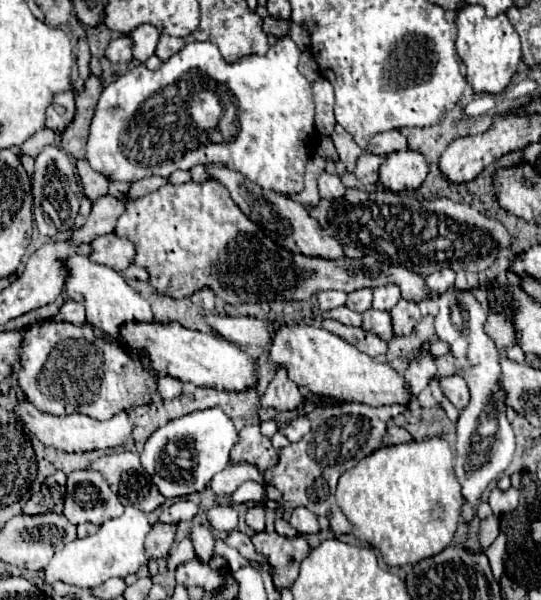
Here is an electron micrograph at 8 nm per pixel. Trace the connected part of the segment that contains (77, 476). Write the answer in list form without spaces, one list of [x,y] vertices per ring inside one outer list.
[[[93,468],[77,470],[67,476],[65,518],[71,524],[103,524],[107,518],[123,514],[123,504],[111,492],[107,480]]]

